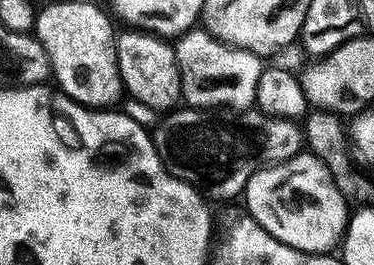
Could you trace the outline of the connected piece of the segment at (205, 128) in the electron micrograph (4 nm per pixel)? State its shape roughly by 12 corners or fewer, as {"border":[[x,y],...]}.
{"border":[[181,106],[151,136],[164,168],[213,200],[305,146],[301,124],[265,118],[251,139]]}

